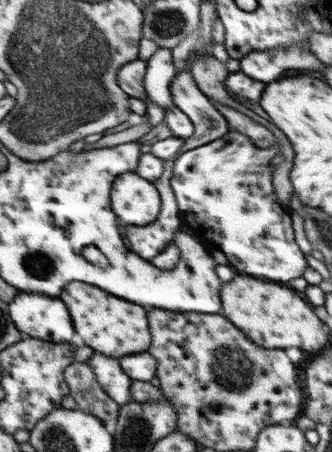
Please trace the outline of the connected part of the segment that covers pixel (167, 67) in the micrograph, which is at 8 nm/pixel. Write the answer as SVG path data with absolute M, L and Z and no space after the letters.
M170 48L160 49L148 60L146 92L149 99L167 109L174 105L171 85L175 79L175 62Z

